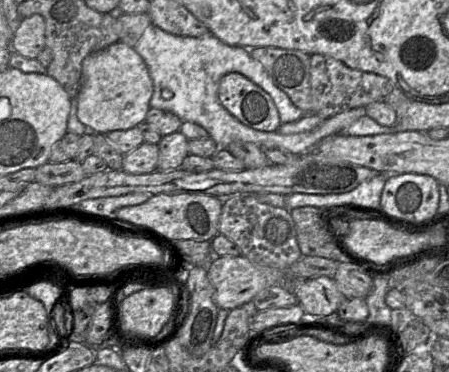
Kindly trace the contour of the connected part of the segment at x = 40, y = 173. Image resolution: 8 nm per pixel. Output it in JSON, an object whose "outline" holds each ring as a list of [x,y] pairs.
{"outline":[[[76,160],[60,163],[46,162],[36,167],[35,182],[50,187],[81,181],[86,176],[82,165]]]}

